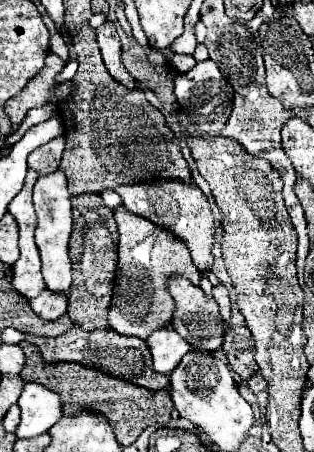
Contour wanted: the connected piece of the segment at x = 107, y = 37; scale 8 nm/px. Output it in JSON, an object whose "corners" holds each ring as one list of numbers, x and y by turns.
{"corners":[[106,20,96,30,96,42,100,46,100,52,110,76,126,88,136,88,136,80,130,76,130,72,122,64,122,44,120,44,120,34,116,24]]}

